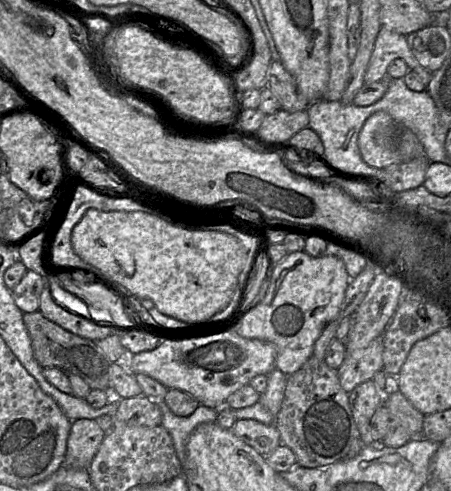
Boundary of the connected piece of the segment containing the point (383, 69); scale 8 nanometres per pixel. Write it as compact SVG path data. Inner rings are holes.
M381 26L376 37L374 48L365 72L364 83L372 83L386 79L388 66L393 60L397 58L403 59L408 65L409 70L415 71L420 76L427 90L427 86L431 81L433 72L430 72L429 70L422 67L419 64L419 62L415 59L415 57L409 49L408 43L406 41L406 35L399 34L385 26Z

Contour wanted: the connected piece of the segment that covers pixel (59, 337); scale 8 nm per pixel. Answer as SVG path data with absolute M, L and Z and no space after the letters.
M39 311L23 313L23 321L29 333L34 357L43 368L59 368L67 374L76 374L84 379L91 389L109 388L111 362L96 342L73 334L45 318Z

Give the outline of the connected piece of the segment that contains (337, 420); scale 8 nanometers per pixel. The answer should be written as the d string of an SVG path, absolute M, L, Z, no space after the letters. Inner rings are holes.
M313 356L299 370L288 376L284 398L274 425L280 432L281 443L294 452L297 465L305 468L325 467L344 459L353 440L359 438L349 405L349 393L341 387L338 370Z

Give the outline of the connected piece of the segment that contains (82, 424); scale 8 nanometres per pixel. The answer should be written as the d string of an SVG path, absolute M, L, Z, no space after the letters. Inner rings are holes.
M94 419L71 421L64 465L88 469L105 437L105 433Z

